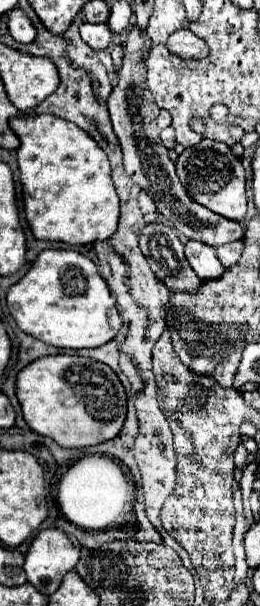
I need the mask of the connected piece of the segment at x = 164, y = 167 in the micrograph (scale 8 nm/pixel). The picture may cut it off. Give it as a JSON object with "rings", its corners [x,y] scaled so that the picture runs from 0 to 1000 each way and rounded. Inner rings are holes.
{"rings":[[[512,43],[488,53],[488,66],[473,73],[473,109],[458,116],[458,132],[419,158],[419,191],[442,215],[442,224],[458,228],[465,248],[473,248],[473,274],[481,284],[504,290],[504,297],[542,307],[596,333],[604,350],[627,353],[642,363],[673,370],[673,376],[712,386],[727,396],[758,396],[781,403],[804,403],[819,409],[927,396],[935,376],[919,366],[881,366],[873,360],[850,360],[842,353],[781,343],[773,337],[742,333],[735,323],[704,314],[704,304],[688,300],[673,287],[673,271],[642,254],[642,244],[612,231],[612,208],[596,205],[612,191],[612,175],[581,162],[581,152],[558,139],[558,109],[565,89],[581,83],[581,63],[565,63],[565,50]]]}

